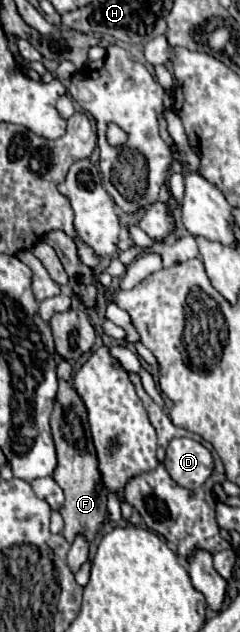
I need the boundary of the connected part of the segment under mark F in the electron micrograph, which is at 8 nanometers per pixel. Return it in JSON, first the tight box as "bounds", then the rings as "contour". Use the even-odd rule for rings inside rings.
{"bounds":[51,359,107,543],"contour":[[[61,359],[57,365],[57,377],[59,377],[59,391],[55,397],[55,407],[51,413],[51,431],[57,447],[57,469],[53,473],[53,479],[59,483],[59,487],[65,493],[65,503],[61,507],[61,515],[65,521],[63,537],[73,543],[73,537],[77,533],[85,533],[85,537],[91,541],[101,523],[107,515],[107,493],[101,485],[101,475],[97,469],[97,455],[93,449],[91,435],[87,431],[87,409],[79,397],[79,393],[73,387],[73,367],[69,361]]]}

